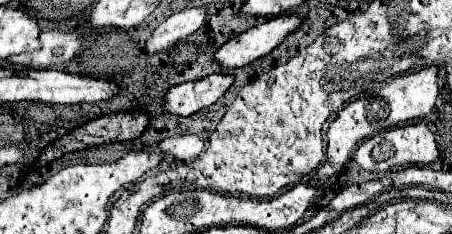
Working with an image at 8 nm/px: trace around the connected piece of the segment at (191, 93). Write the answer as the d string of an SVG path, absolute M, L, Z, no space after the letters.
M210 74L204 80L172 86L164 96L164 112L174 116L190 116L204 106L214 104L232 84L232 76Z

